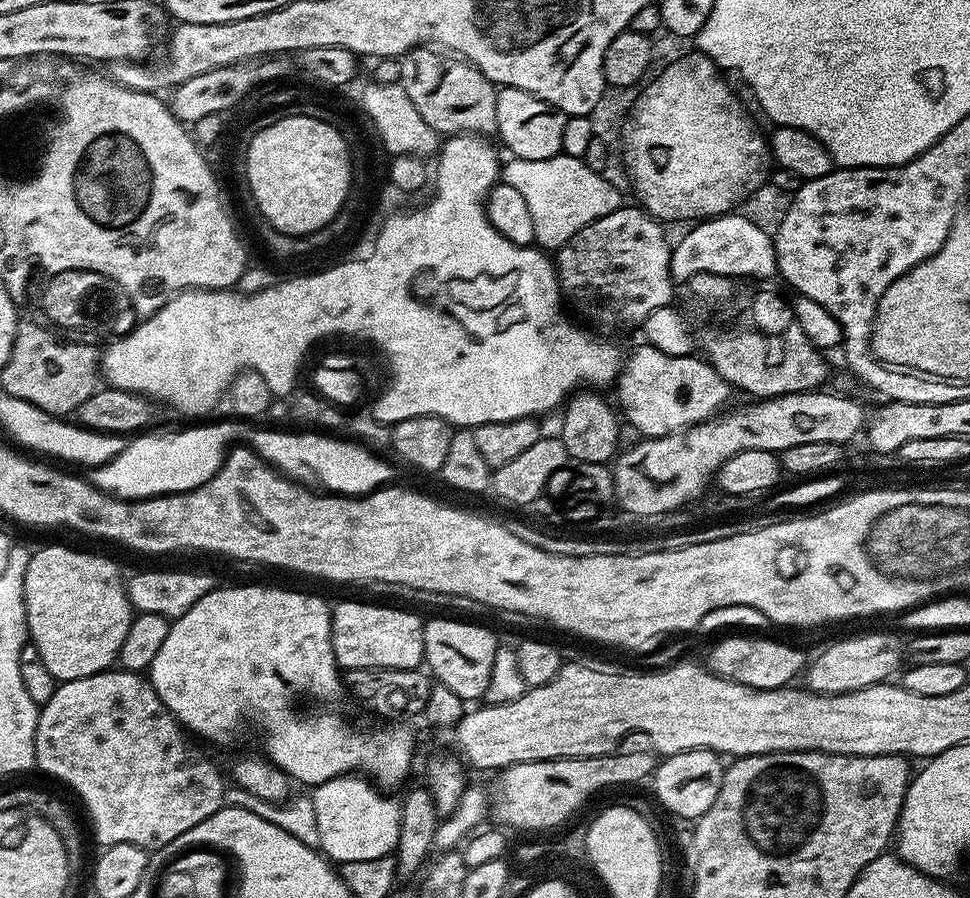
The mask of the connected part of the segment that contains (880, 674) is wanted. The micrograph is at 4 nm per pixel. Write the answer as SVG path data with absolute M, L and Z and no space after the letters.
M864 632L861 636L848 636L837 644L829 646L825 652L811 657L806 671L803 673L807 691L833 696L846 694L854 690L869 688L871 684L882 684L896 667L901 667L900 659L906 656L906 644L892 632Z

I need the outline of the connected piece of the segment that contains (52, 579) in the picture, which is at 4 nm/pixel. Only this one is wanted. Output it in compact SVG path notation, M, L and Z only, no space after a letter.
M52 544L49 548L32 552L26 566L24 605L30 643L38 650L38 654L42 654L42 662L46 662L46 667L57 682L109 671L120 659L122 642L126 642L134 615L132 603L128 600L126 580L123 575L120 577L119 566L104 556L79 552L64 544Z

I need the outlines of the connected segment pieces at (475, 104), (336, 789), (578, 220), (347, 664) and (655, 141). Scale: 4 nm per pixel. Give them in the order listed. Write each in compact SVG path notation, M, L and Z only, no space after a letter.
M432 46L413 48L400 60L400 64L400 87L406 90L410 102L414 102L414 110L418 110L422 118L426 118L428 125L437 134L496 132L497 85L491 84L473 64L455 54L445 54Z
M345 774L315 785L310 795L318 818L319 851L337 865L367 862L369 858L393 855L400 829L399 799L391 800L371 779Z
M559 155L537 160L509 159L502 168L503 183L514 186L522 194L534 224L534 241L541 249L557 250L584 226L603 218L622 205L622 194L600 172L590 170L578 156Z
M344 600L340 605L332 608L332 645L336 663L344 670L350 668L420 668L424 664L424 626L425 621L420 620L418 613L407 612L404 608L383 608L380 604L363 604L360 600Z
M696 50L693 53L693 56L681 54L675 63L666 66L666 70L662 70L662 75L656 79L656 84L650 85L645 98L640 100L640 104L636 104L636 112L632 112L632 124L628 124L628 164L632 164L632 176L636 176L634 195L644 196L644 200L648 200L648 214L661 222L667 222L667 220L699 222L707 220L708 217L726 215L739 209L739 204L747 196L754 195L763 184L769 183L770 169L774 164L765 133L764 136L760 133L759 126L752 121L752 116L744 109L743 102L732 93L731 86L724 81L725 73L720 65L714 63L709 56L704 55L703 51Z

